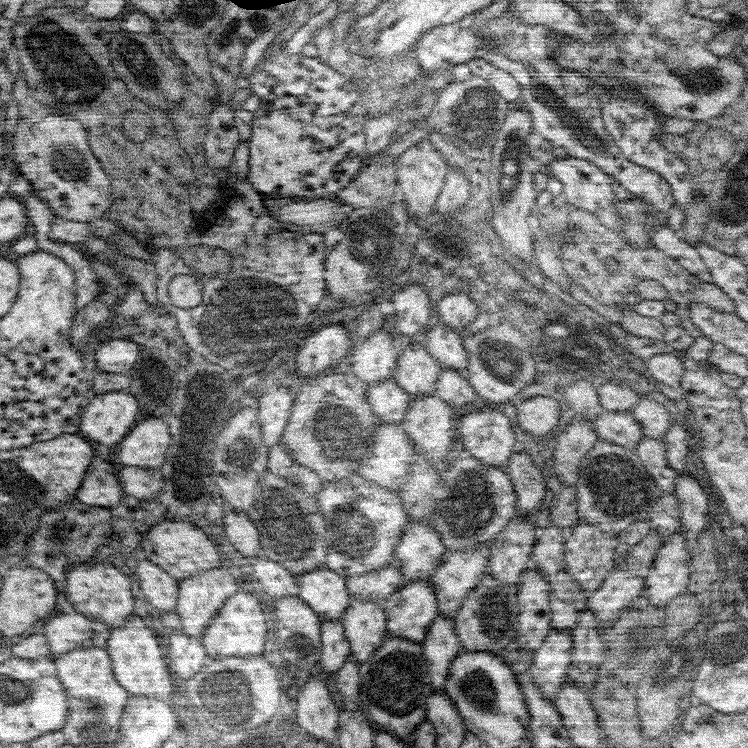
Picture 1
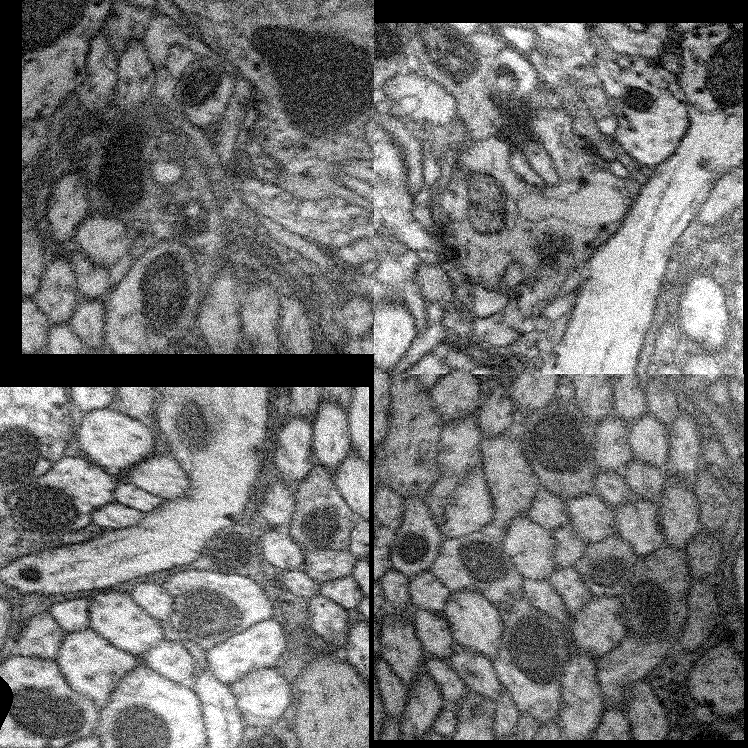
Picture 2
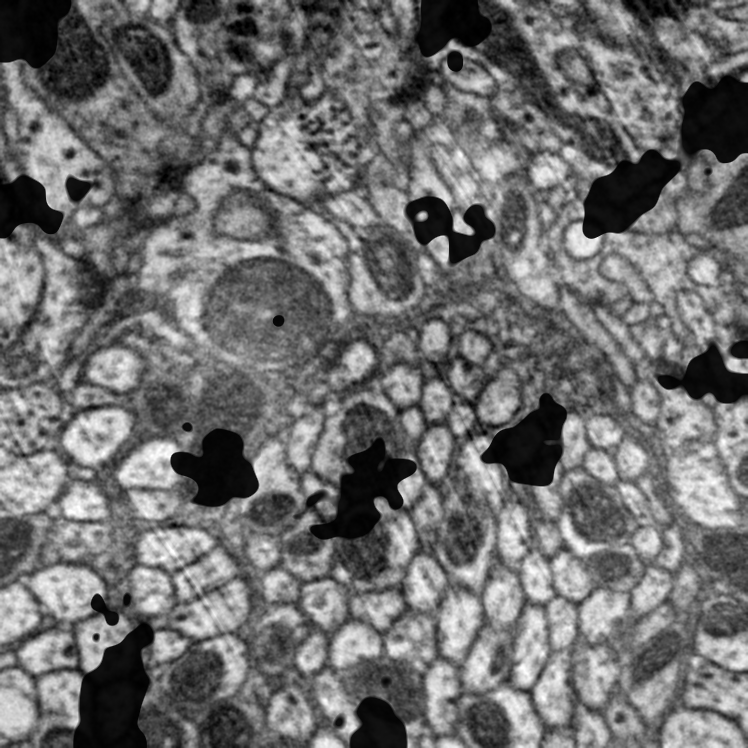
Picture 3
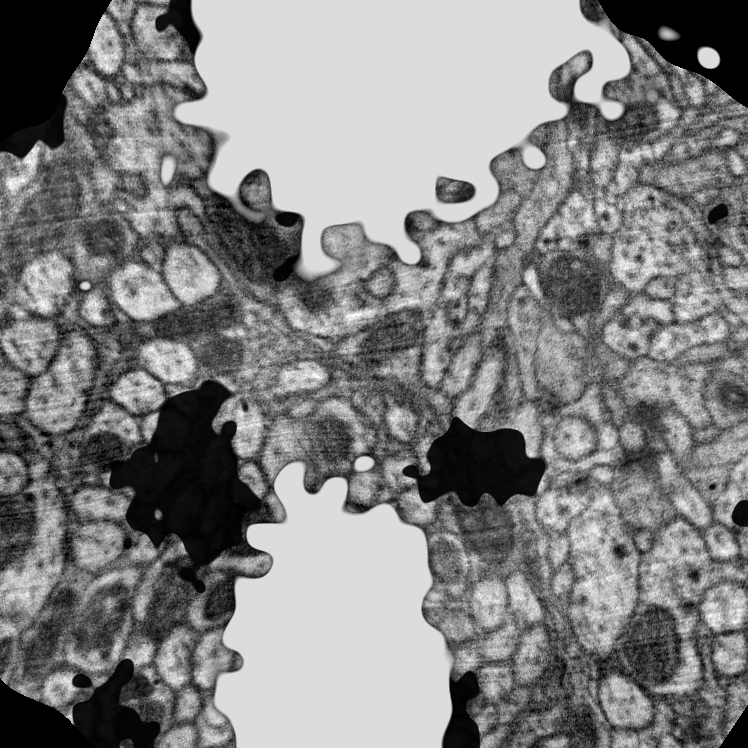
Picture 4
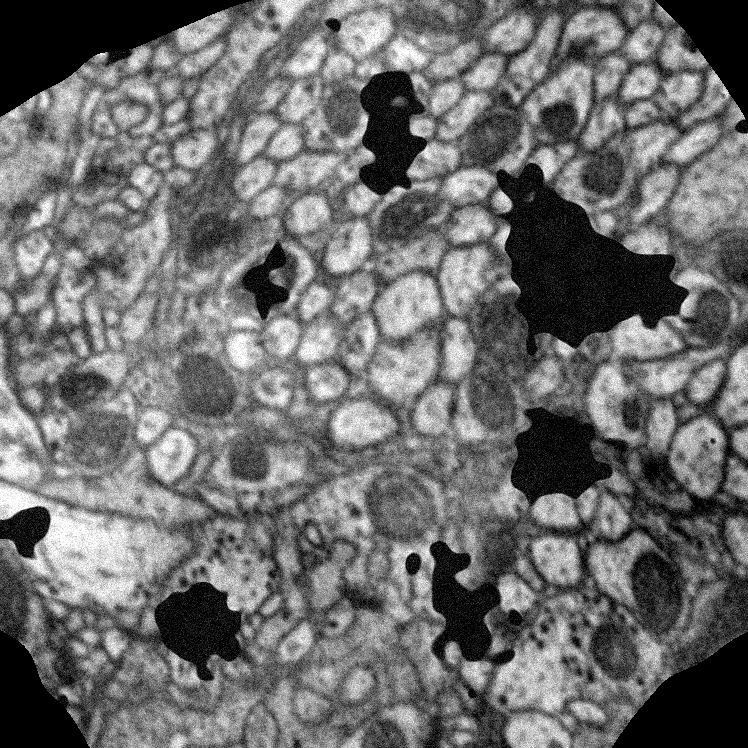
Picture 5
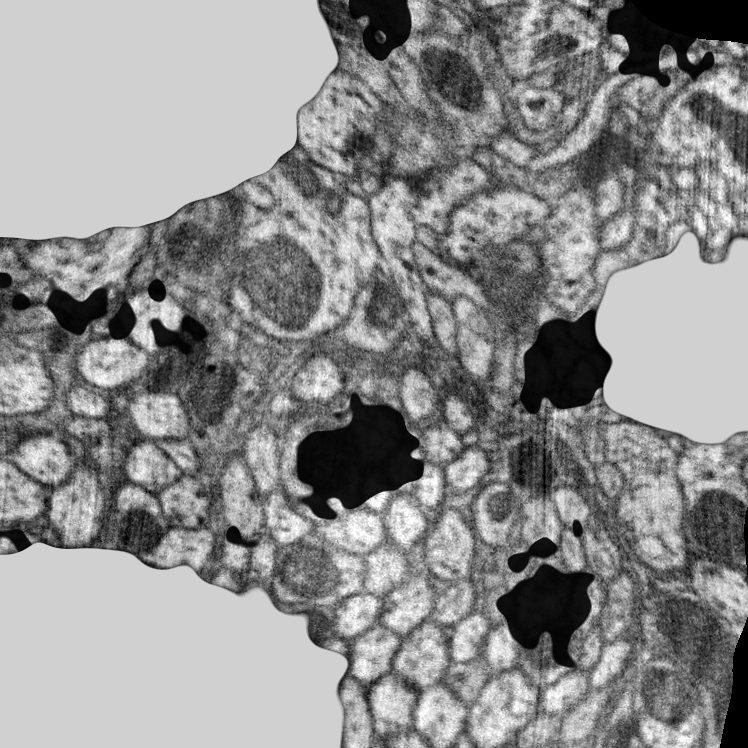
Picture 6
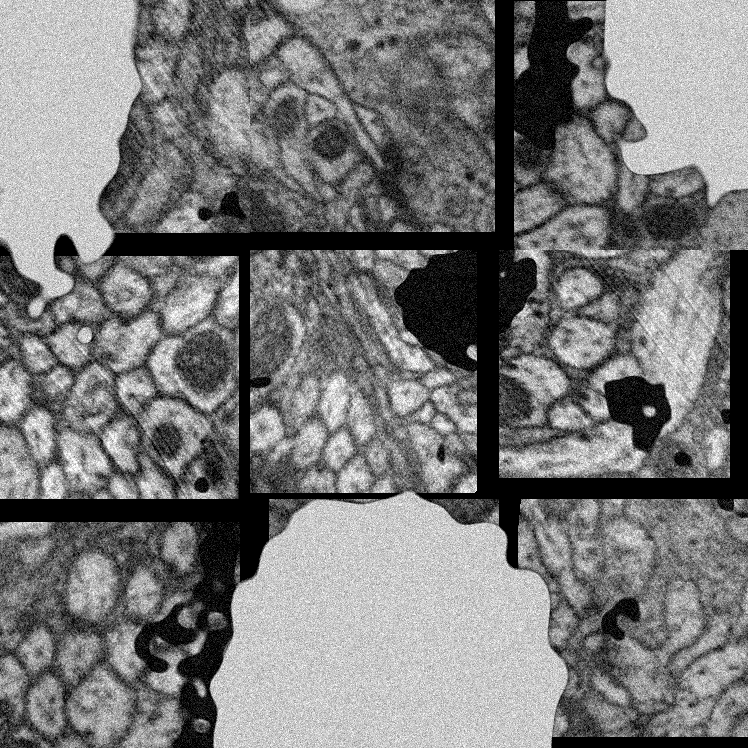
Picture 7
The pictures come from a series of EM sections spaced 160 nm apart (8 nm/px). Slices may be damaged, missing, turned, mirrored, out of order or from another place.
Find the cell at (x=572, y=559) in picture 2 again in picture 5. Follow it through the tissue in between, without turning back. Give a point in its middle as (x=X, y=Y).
(x=445, y=94)

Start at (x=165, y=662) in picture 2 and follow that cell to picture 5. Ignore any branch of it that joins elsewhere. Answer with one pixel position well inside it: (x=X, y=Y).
(x=704, y=386)

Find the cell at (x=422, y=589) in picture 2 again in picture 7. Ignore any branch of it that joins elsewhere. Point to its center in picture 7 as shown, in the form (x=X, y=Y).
(x=135, y=389)

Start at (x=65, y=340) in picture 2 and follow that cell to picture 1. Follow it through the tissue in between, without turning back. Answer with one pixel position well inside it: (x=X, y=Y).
(x=432, y=422)

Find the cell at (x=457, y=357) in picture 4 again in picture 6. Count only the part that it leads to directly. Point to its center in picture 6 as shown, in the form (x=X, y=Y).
(x=441, y=311)

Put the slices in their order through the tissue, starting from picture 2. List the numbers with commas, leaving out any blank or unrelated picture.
2, 7, 5, 1, 3, 6, 4

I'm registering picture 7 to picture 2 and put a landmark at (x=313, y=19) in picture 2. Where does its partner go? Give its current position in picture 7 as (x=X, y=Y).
(x=451, y=88)

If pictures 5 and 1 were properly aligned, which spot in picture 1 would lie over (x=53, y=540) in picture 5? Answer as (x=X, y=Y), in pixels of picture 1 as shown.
(x=434, y=3)

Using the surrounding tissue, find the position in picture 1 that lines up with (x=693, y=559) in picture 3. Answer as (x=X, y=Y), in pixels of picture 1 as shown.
(x=708, y=553)

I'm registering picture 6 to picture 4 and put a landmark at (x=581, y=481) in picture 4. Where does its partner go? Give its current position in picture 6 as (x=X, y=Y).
(x=594, y=411)

